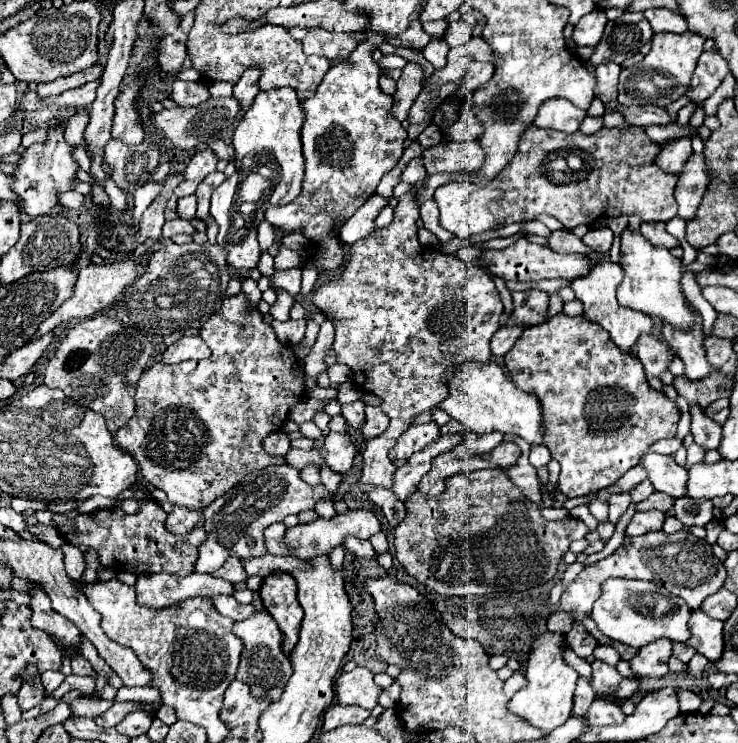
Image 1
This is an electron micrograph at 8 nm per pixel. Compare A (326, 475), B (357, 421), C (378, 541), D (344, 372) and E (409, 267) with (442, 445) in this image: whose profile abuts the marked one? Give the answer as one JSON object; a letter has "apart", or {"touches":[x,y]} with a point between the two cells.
{"A":"apart","B":"apart","C":"apart","D":"apart","E":{"touches":[393,478]}}

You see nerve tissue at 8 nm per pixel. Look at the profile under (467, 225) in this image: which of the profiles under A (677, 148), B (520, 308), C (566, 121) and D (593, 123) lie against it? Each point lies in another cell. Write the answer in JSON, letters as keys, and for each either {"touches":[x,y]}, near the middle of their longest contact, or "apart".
{"A":{"touches":[661,167]},"B":"apart","C":{"touches":[554,130]},"D":{"touches":[592,133]}}

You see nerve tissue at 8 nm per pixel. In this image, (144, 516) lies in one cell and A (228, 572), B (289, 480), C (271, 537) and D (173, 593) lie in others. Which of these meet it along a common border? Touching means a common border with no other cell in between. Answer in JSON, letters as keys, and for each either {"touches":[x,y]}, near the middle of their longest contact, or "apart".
{"A":"apart","B":{"touches":[200,546]},"C":"apart","D":{"touches":[167,573]}}

